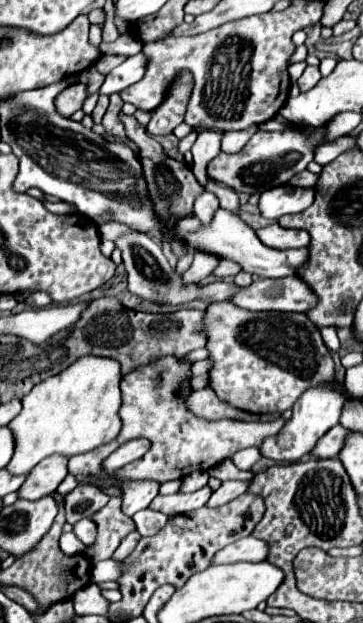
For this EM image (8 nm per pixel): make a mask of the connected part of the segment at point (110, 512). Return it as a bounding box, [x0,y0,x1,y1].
[84,497,137,563]

